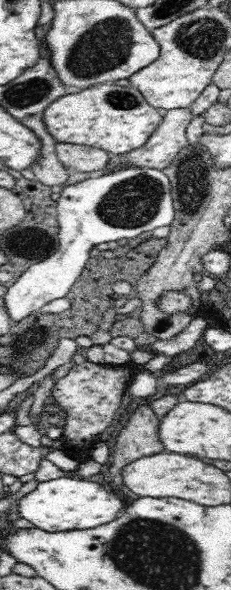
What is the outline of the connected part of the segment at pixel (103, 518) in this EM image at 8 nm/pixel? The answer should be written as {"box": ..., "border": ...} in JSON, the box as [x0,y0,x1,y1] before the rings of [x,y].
{"box":[18,477,122,531],"border":[[[59,477],[39,482],[30,493],[18,500],[19,516],[44,531],[93,529],[112,521],[122,511],[122,501],[102,485],[82,478]]]}

